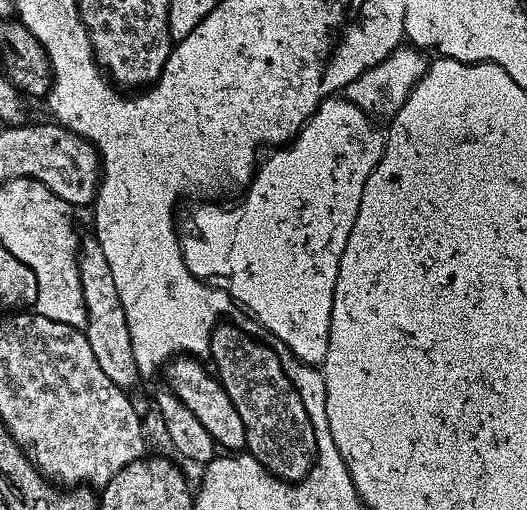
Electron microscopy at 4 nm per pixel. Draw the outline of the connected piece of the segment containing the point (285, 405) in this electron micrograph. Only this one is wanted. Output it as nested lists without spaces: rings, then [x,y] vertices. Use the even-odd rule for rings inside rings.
[[[223,324],[209,337],[208,357],[213,358],[215,377],[243,420],[245,450],[253,453],[252,461],[272,477],[290,484],[308,478],[310,469],[306,466],[315,460],[317,441],[307,408],[303,408],[303,400],[299,400],[291,381],[291,368],[299,364],[297,359],[284,348],[277,358],[275,344],[264,346],[248,338],[239,327]]]

